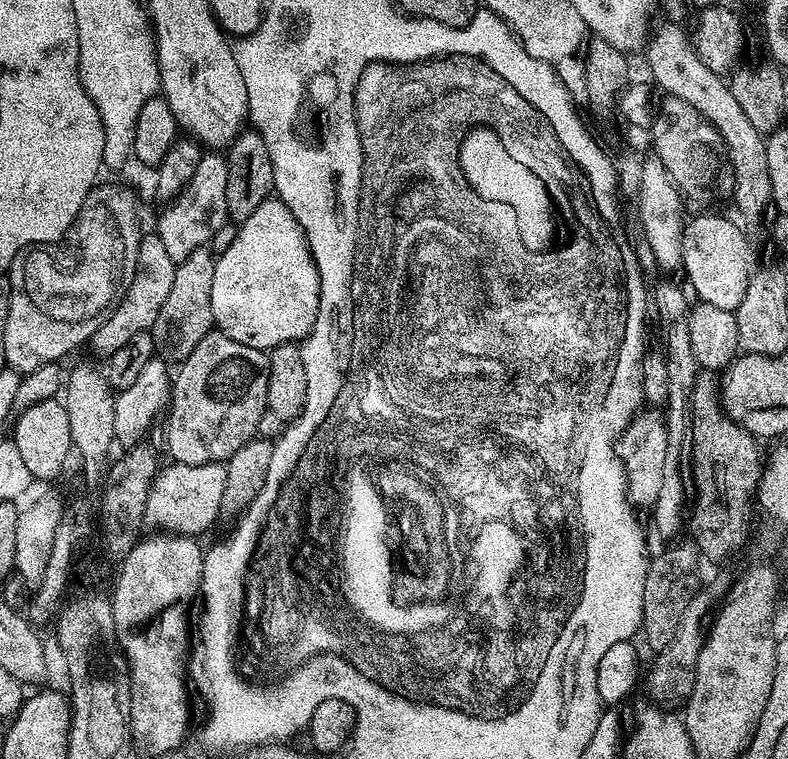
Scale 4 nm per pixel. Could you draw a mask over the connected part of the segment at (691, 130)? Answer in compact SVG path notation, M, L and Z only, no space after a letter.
M665 95L660 104L660 113L653 115L650 120L650 135L652 138L651 151L656 159L660 160L661 166L665 168L666 174L676 184L678 189L685 193L696 192L699 188L708 188L716 180L720 172L720 160L722 164L722 145L718 130L711 122L704 119L704 115L690 102L682 102L682 98Z

